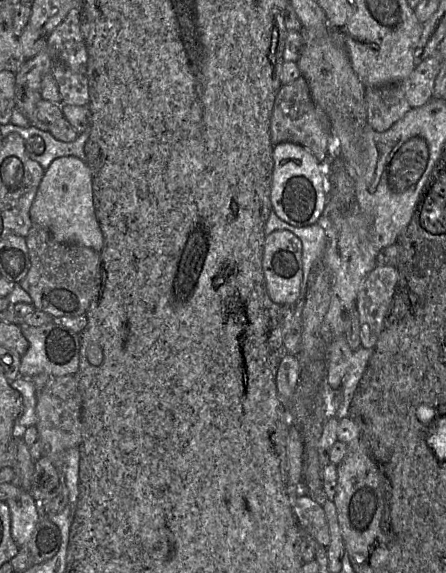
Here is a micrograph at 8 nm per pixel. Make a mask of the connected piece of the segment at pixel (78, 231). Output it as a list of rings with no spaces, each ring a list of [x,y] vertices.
[[[75,156],[55,159],[45,171],[30,208],[32,223],[46,229],[60,243],[80,244],[100,252],[104,236],[94,211],[93,175],[83,160]]]

